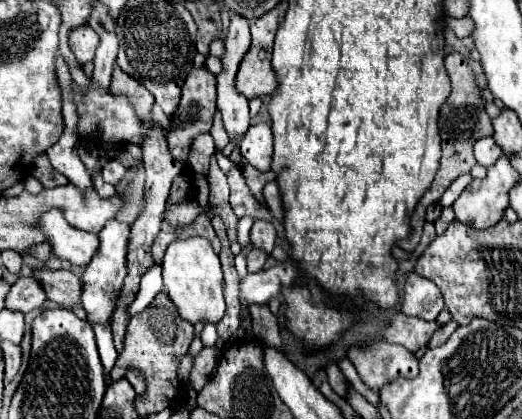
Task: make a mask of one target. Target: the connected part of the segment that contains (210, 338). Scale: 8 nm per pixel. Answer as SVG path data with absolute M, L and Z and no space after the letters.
M207 323L205 329L201 331L201 341L205 347L215 347L217 345L217 325L215 323Z

